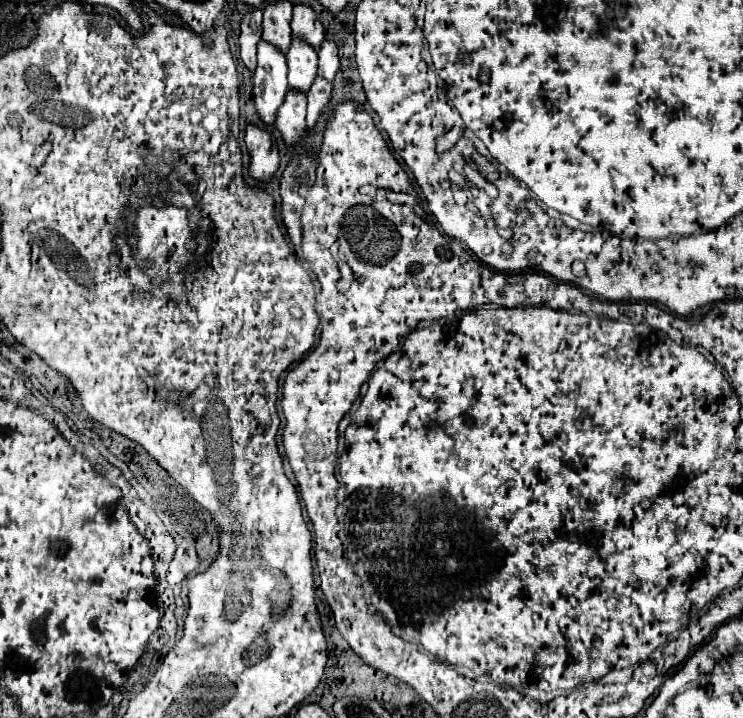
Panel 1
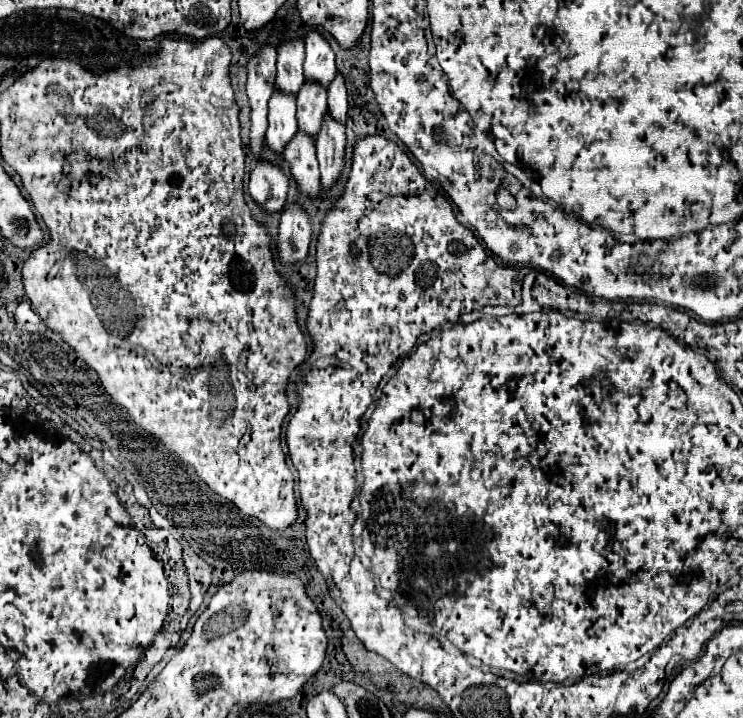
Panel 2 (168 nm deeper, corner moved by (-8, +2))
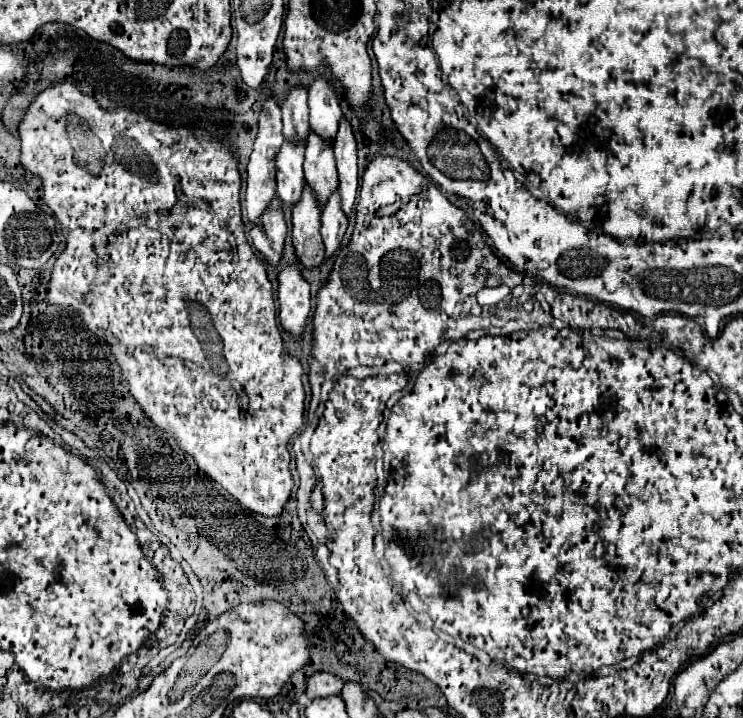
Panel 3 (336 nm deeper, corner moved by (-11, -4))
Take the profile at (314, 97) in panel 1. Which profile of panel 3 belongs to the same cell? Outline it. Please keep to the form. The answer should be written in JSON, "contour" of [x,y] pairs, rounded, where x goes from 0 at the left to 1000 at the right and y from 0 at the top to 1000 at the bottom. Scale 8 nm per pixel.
{"contour":[[[450,267],[433,295],[433,331],[436,331],[439,359],[444,359],[458,345],[466,315],[468,315],[468,306],[458,292],[458,273],[455,267]]]}

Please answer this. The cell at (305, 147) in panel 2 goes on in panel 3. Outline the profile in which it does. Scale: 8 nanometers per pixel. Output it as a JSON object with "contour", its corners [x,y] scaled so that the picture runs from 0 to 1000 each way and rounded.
{"contour":[[[417,259],[409,262],[404,284],[393,292],[393,340],[398,359],[409,373],[425,373],[436,362],[431,329],[431,292]]]}

